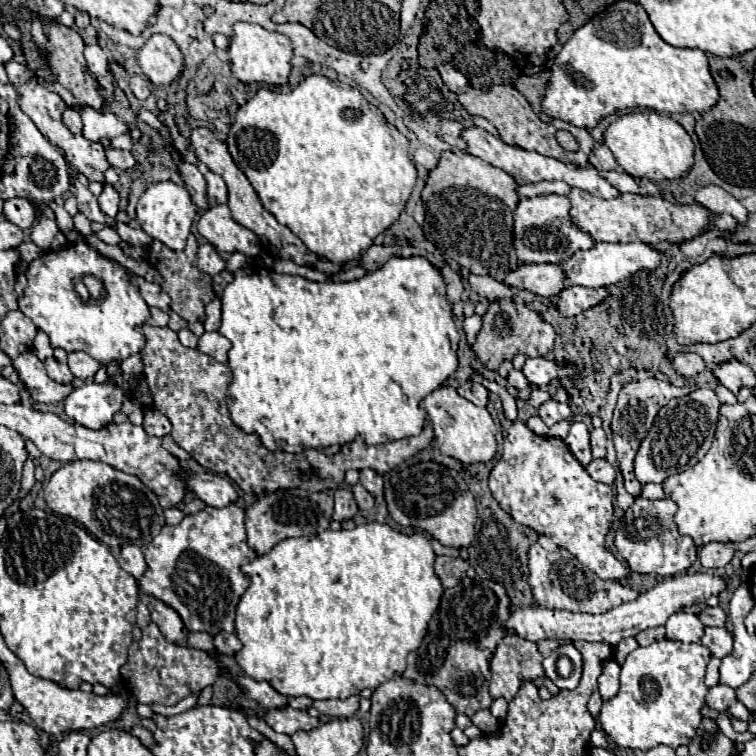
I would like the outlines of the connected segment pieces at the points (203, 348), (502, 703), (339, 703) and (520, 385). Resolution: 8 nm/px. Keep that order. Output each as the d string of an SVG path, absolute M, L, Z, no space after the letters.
M205 332L201 338L199 338L199 346L197 346L199 352L215 358L217 362L227 362L227 354L231 350L231 342L221 336L219 332Z
M498 698L490 706L491 714L499 720L504 720L507 716L508 702L504 698Z
M351 696L347 700L317 700L313 706L323 714L323 716L333 716L333 718L351 718L359 710L359 696Z
M511 370L511 372L509 372L509 376L507 376L507 382L509 382L511 386L515 386L517 390L523 390L523 388L527 388L527 386L529 386L527 378L525 378L525 376L523 376L523 372L519 372L519 370Z

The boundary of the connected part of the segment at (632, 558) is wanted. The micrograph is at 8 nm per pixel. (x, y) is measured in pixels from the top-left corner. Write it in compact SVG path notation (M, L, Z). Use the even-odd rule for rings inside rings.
M635 498L631 506L631 514L621 520L621 528L615 532L615 546L619 554L627 560L629 568L639 574L659 574L673 576L685 572L697 560L697 546L691 536L681 536L673 516L677 512L677 504L671 498L663 500L647 500Z

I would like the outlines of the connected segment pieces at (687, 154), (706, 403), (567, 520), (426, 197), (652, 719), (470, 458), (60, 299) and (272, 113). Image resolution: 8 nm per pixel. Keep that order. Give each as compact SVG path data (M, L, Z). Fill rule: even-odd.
M641 110L619 116L605 132L603 144L613 152L617 164L633 178L649 178L653 182L683 176L693 166L693 142L689 134L671 116L655 110Z
M699 388L683 398L671 400L667 406L661 408L661 414L657 414L655 424L651 426L651 432L645 436L643 444L639 446L637 458L635 458L635 476L641 484L649 482L663 482L671 474L679 474L691 466L695 466L711 448L717 418L719 418L719 406L715 392L711 388Z
M513 422L503 440L503 454L491 470L489 488L515 522L553 538L559 548L569 550L601 578L627 578L627 568L605 548L605 536L613 524L613 490L609 484L593 480L563 440L537 436L523 422Z
M445 152L435 170L429 172L429 180L423 190L423 204L427 208L425 216L425 238L435 244L437 250L453 258L459 266L467 268L473 274L479 274L481 266L487 270L489 276L497 278L499 282L519 266L519 258L513 246L513 212L519 206L519 184L507 172L483 164L483 160L465 154L465 152Z
M661 640L651 646L639 646L633 650L625 664L621 666L621 688L617 696L609 702L603 702L599 720L609 738L621 748L639 748L643 752L667 744L671 748L679 748L681 744L689 744L697 732L697 726L703 720L701 708L705 708L705 696L709 688L705 686L705 670L711 660L711 652L701 644L685 644L677 640Z
M441 386L435 392L431 392L421 406L425 408L429 420L433 422L435 428L435 440L439 444L439 450L451 458L461 460L463 464L473 464L473 462L489 462L497 454L497 426L487 412L487 408L479 408L471 404L469 400L461 398L455 388Z
M69 244L59 252L45 252L29 264L27 282L25 296L19 298L19 310L49 336L53 348L63 348L65 352L81 350L95 360L123 360L143 350L145 340L139 328L149 320L151 310L131 282L131 270L105 258L93 246ZM87 274L103 282L105 298L97 304L83 302L73 288L73 280Z
M313 74L313 76L305 76L293 90L289 92L279 92L279 90L269 90L269 88L261 88L249 102L245 102L237 114L235 114L235 120L229 128L229 134L227 134L227 148L235 160L235 164L239 166L239 170L249 178L251 186L255 188L255 192L259 194L263 206L273 212L273 216L277 218L277 222L281 222L283 226L287 226L295 236L299 236L303 240L303 244L315 252L317 256L333 262L333 264L343 264L345 260L353 260L357 256L361 256L369 246L373 246L373 238L377 234L381 234L383 230L390 229L391 226L399 219L400 215L404 212L405 204L411 196L411 190L417 182L417 170L415 170L415 164L413 160L409 158L409 152L407 152L407 138L395 128L391 126L383 112L369 104L365 100L365 96L345 84L345 82L339 82L339 80L327 80L325 76L319 76L319 74Z

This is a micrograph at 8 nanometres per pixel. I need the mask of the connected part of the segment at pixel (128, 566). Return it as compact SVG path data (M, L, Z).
M127 544L127 546L121 548L121 552L117 556L117 562L125 572L133 574L137 580L139 580L139 576L143 576L145 568L147 568L147 564L143 560L143 554L141 554L141 548L133 546L133 544Z

